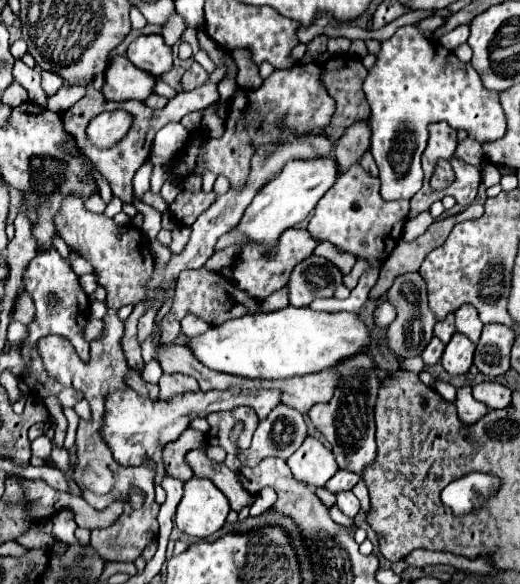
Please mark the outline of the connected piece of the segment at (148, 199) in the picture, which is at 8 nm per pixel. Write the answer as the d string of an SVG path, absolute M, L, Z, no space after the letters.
M152 191L146 193L146 195L142 197L142 201L148 203L148 205L154 205L154 207L156 207L158 211L162 211L162 213L168 211L168 203L162 199L162 195L156 195L156 193L152 193Z

